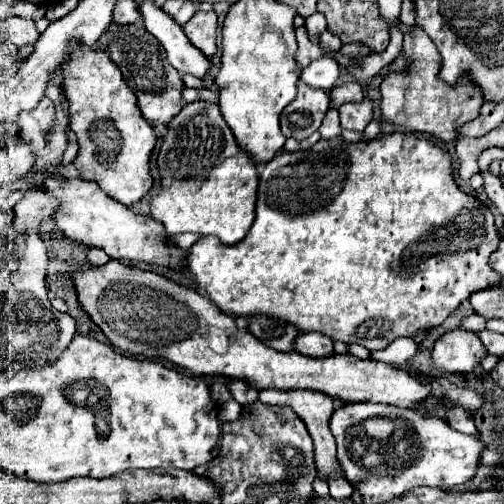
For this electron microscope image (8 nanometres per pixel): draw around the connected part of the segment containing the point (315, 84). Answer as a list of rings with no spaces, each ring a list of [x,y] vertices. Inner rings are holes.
[[[320,57],[316,61],[312,61],[306,69],[302,69],[300,73],[300,81],[306,83],[312,89],[324,89],[328,91],[330,87],[336,85],[338,79],[338,63],[334,59],[328,57]]]

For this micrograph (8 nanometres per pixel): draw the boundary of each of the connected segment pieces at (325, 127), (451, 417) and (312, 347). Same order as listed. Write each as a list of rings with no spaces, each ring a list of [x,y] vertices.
[[[330,109],[326,113],[326,117],[324,117],[324,121],[322,121],[322,125],[320,125],[318,131],[320,131],[320,135],[324,139],[332,139],[332,137],[340,135],[342,127],[340,127],[340,119],[338,119],[338,111],[336,109]]]
[[[450,407],[448,413],[446,413],[446,421],[452,429],[456,429],[464,435],[476,435],[478,433],[474,421],[470,421],[470,415],[460,407]]]
[[[300,333],[298,335],[298,345],[294,347],[298,353],[314,359],[330,357],[334,355],[334,343],[330,337],[322,333]]]

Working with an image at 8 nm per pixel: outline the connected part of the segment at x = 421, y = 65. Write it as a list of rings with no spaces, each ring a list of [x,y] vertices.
[[[404,27],[404,53],[410,59],[408,69],[404,73],[390,73],[380,85],[380,111],[382,121],[400,125],[404,129],[410,129],[414,133],[428,133],[434,135],[446,143],[456,141],[458,127],[468,123],[470,119],[480,115],[480,107],[484,103],[482,93],[470,85],[470,81],[460,81],[456,87],[450,87],[448,83],[438,79],[438,51],[436,45],[430,41],[430,37],[414,27]]]

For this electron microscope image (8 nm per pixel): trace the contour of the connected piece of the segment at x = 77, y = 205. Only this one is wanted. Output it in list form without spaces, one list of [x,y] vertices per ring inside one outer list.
[[[50,177],[48,181],[44,181],[44,189],[60,201],[52,219],[70,241],[82,243],[86,247],[100,247],[112,259],[158,263],[170,269],[184,267],[184,261],[172,261],[168,253],[170,241],[164,233],[164,227],[158,221],[154,221],[152,217],[138,215],[126,205],[114,201],[112,197],[106,197],[106,193],[98,189],[98,183],[86,179]]]

